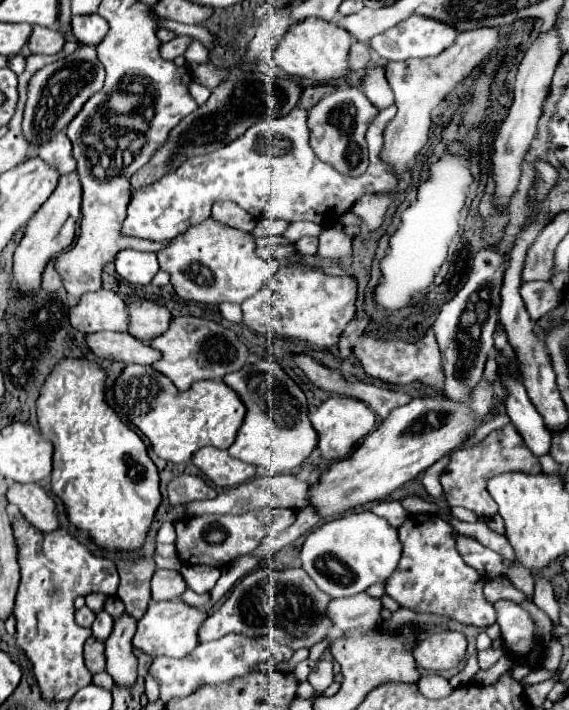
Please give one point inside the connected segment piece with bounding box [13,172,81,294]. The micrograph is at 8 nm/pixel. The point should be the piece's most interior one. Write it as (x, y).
(50, 231)

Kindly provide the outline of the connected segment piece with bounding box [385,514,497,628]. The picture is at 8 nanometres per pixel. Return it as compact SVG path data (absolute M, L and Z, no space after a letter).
M409 514L397 532L399 532L399 542L403 546L403 552L401 552L397 570L385 582L385 592L393 600L397 600L399 606L411 608L415 612L443 612L443 616L447 616L447 618L453 618L453 620L459 620L465 624L475 624L481 628L495 624L497 610L493 610L493 604L483 594L485 576L463 562L461 554L455 548L453 528L445 520L441 520L437 514Z

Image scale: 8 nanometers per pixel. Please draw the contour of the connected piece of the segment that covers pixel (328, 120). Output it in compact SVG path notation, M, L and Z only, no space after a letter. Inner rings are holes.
M347 86L337 88L309 110L307 126L311 130L311 148L323 162L331 164L337 172L347 176L361 176L369 166L365 130L373 122L377 112L379 110L367 100L361 90Z

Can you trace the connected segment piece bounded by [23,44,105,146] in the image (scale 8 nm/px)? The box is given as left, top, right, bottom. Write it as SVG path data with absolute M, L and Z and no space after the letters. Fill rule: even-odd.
M81 44L77 52L71 54L69 58L57 60L41 68L29 82L25 116L23 116L25 138L29 138L33 146L41 146L49 138L53 138L57 130L65 130L69 120L73 120L73 116L81 110L87 98L93 96L97 90L101 90L103 78L105 78L105 70L97 60L95 46L85 46L85 44Z

